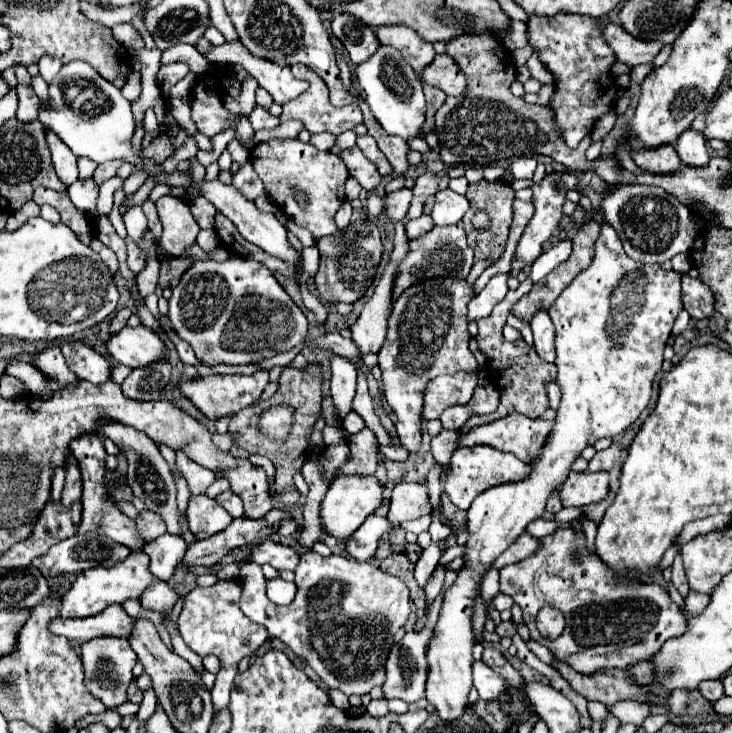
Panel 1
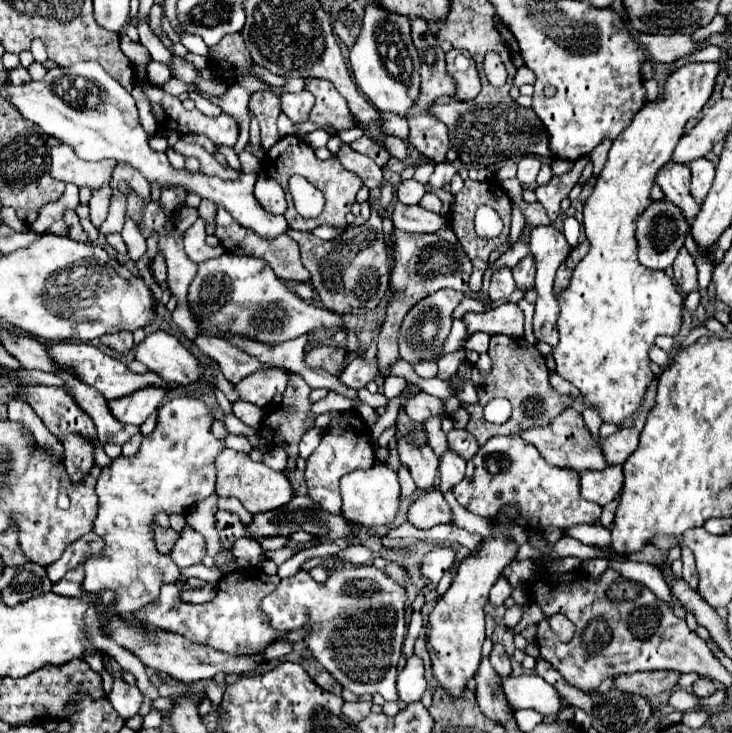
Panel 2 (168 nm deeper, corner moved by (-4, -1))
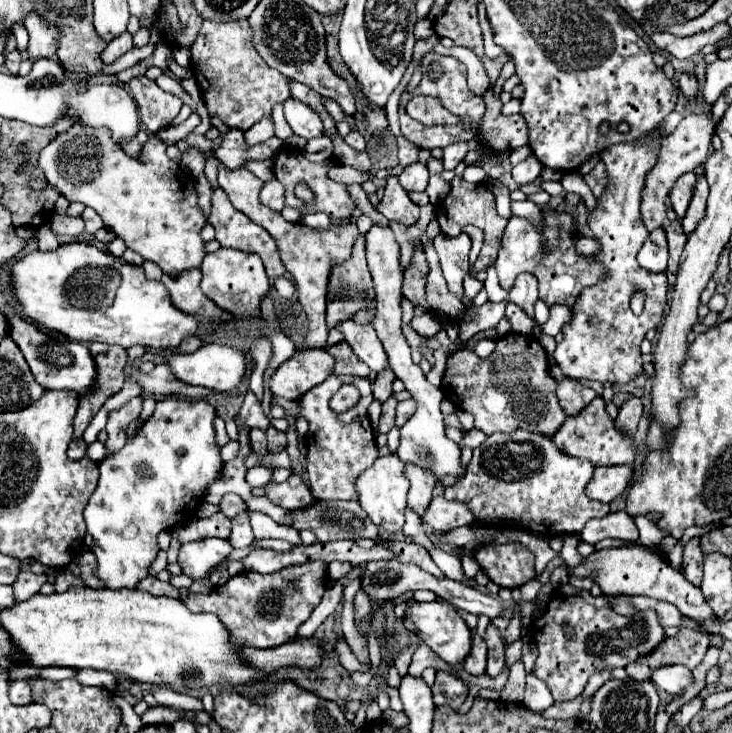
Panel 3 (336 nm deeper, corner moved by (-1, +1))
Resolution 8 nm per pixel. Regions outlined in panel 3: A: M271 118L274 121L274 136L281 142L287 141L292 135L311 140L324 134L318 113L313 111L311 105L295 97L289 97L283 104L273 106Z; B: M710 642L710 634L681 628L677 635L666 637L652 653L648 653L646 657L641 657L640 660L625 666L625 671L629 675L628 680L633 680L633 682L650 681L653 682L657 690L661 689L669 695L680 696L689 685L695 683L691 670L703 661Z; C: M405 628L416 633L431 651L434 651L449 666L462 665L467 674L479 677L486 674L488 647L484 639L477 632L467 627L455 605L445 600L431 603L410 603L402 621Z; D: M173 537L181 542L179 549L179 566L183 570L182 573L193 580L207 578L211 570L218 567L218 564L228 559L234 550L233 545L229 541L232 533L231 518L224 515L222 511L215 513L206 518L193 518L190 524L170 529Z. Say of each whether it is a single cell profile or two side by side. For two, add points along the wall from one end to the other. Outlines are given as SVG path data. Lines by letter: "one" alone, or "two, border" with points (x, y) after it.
A: two, border (282, 104), (284, 118), (294, 134)
B: two, border (690, 670), (681, 664), (663, 666), (650, 676), (650, 680)
C: two, border (474, 631), (471, 634), (470, 650), (462, 664)
D: two, border (228, 540), (217, 536), (207, 536), (181, 544)

